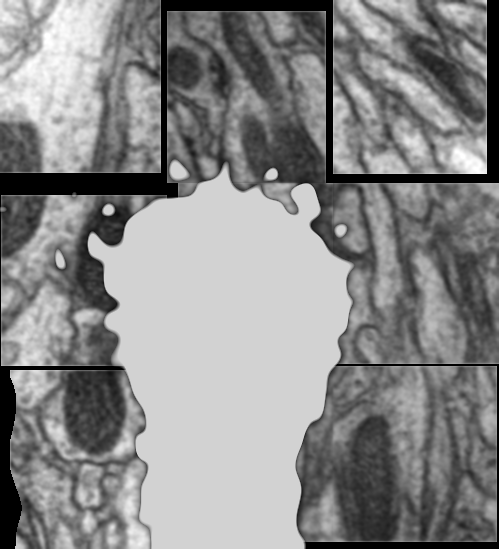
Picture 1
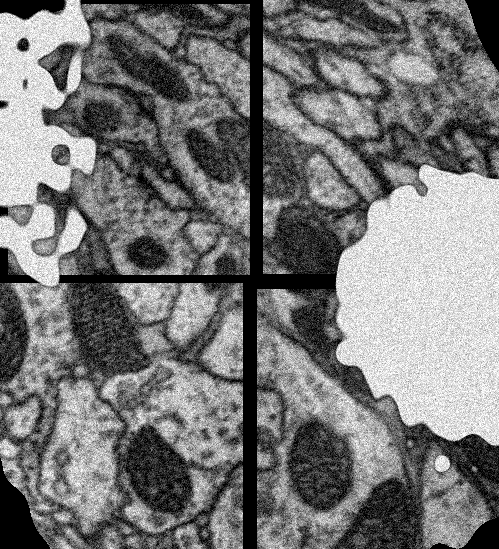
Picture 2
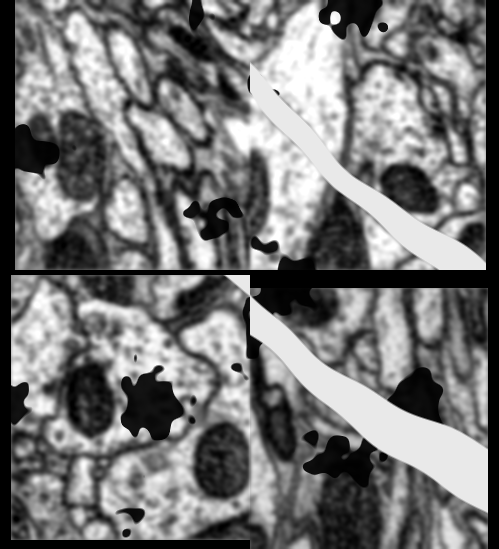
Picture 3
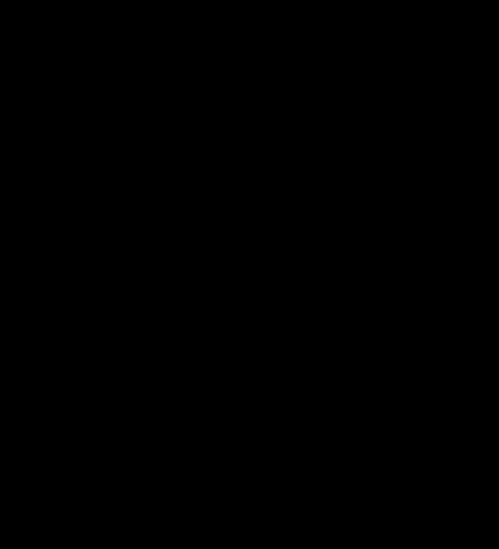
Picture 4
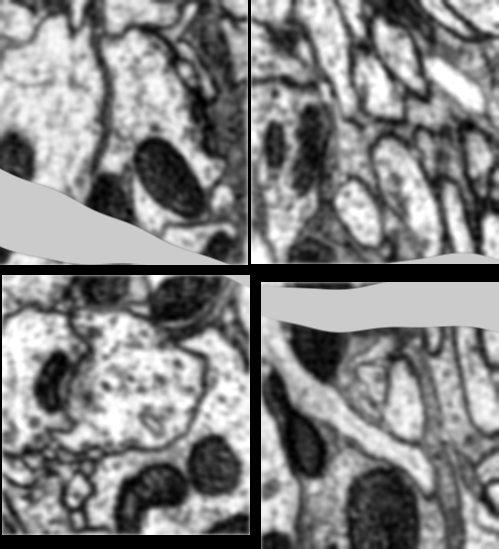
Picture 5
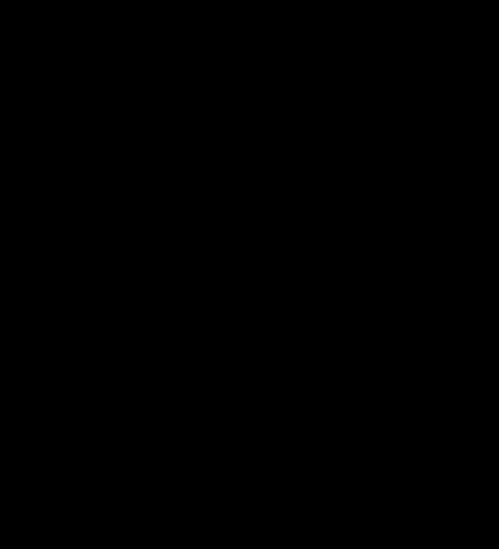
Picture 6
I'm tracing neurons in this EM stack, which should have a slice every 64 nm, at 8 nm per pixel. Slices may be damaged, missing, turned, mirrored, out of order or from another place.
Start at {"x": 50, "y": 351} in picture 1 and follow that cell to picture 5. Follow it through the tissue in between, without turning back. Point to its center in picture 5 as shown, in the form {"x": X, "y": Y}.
{"x": 13, "y": 391}

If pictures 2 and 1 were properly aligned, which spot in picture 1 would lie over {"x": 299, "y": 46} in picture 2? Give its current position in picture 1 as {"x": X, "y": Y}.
{"x": 377, "y": 82}

